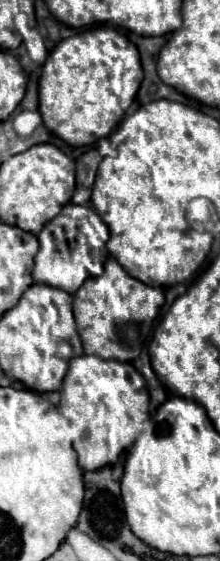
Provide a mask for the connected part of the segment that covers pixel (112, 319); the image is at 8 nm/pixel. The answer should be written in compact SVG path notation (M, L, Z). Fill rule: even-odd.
M109 257L101 277L89 277L85 285L73 295L73 315L83 341L85 355L97 355L101 359L133 361L143 349L141 323L153 323L159 315L165 297L161 289L149 287L121 269L121 265Z

